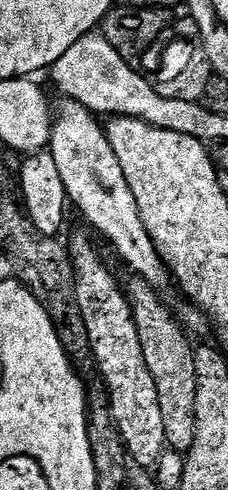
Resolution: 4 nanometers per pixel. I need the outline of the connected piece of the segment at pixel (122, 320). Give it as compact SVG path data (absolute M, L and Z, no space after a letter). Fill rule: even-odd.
M76 237L70 244L72 272L76 276L76 307L80 311L80 319L88 332L88 348L91 356L96 356L96 365L104 376L103 388L106 390L108 404L112 406L112 418L116 421L116 430L124 441L124 446L133 461L141 467L149 467L166 453L164 428L162 427L162 407L158 407L158 391L154 387L154 375L150 375L150 367L146 367L146 359L142 355L142 343L138 339L136 324L132 318L132 308L122 285L112 278L110 270L104 266L100 253L84 237ZM140 397L140 409L134 407Z

